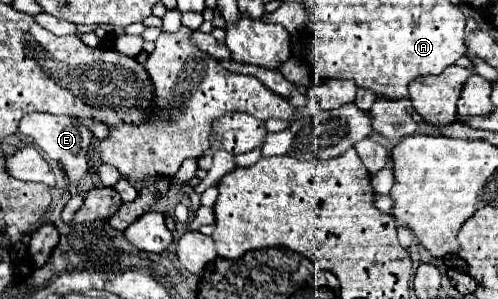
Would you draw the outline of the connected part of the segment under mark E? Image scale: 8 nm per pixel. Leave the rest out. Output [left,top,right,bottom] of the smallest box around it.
[20,113,94,181]

